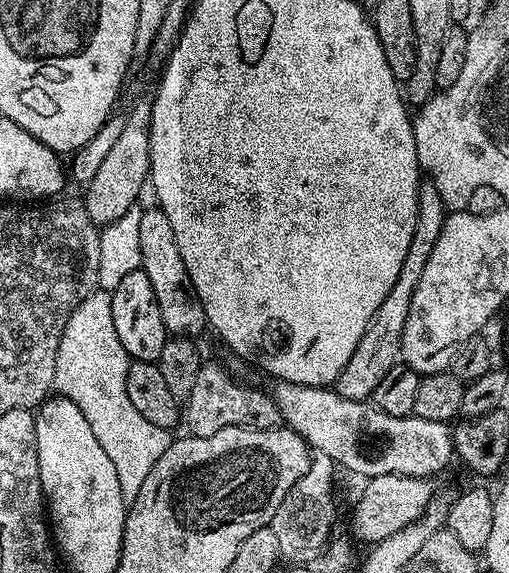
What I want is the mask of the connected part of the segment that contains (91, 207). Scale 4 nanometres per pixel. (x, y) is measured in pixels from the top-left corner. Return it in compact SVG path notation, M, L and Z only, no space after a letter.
M151 101L140 102L132 111L126 114L127 122L118 140L115 141L106 160L98 167L93 178L86 184L88 190L82 194L82 201L86 212L90 212L90 220L97 228L109 226L118 216L124 216L136 205L136 197L140 189L145 189L149 181L152 169L150 168L150 136L148 125L152 119Z

